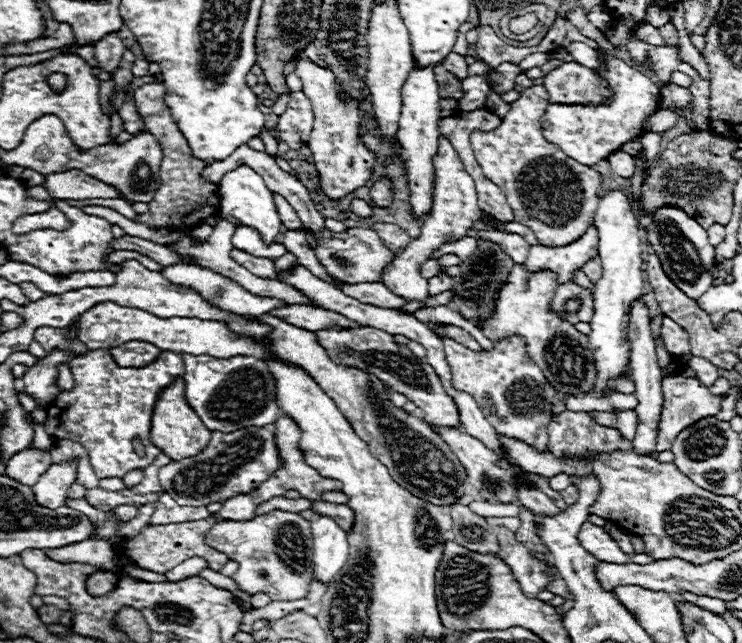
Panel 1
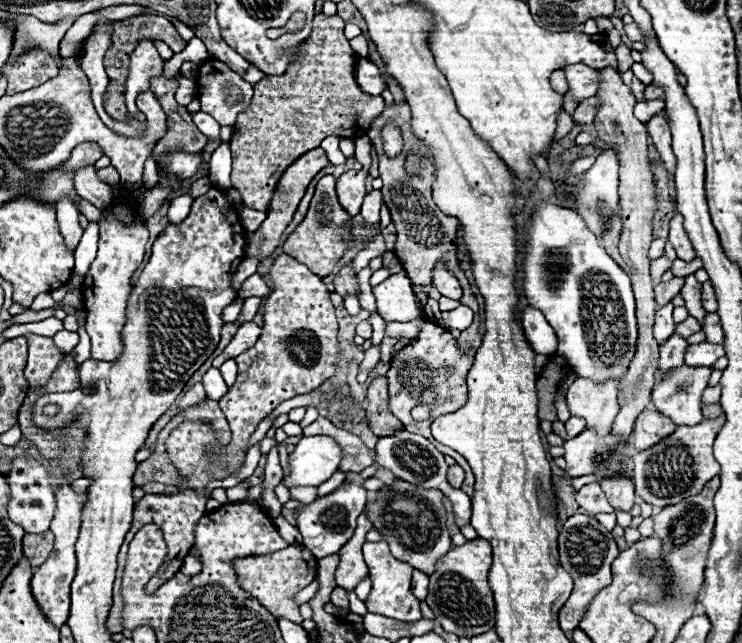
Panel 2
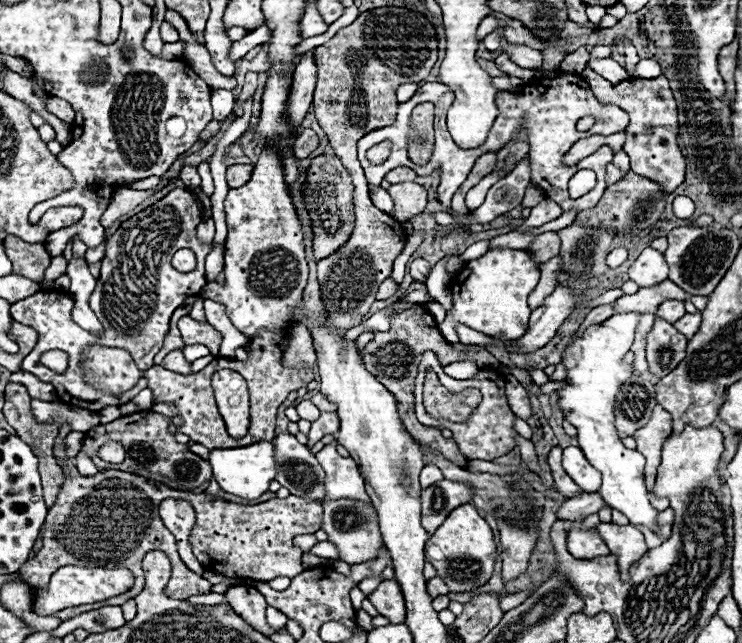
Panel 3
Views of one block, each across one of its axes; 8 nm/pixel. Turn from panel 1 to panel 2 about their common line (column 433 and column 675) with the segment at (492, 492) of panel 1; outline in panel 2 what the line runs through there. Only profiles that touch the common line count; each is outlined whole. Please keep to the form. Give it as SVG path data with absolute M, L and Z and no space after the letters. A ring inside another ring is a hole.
M646 408L638 416L636 426L634 426L634 446L638 450L646 450L654 446L656 442L660 442L662 438L666 438L668 434L672 434L674 428L676 424L670 418L666 418L654 408Z

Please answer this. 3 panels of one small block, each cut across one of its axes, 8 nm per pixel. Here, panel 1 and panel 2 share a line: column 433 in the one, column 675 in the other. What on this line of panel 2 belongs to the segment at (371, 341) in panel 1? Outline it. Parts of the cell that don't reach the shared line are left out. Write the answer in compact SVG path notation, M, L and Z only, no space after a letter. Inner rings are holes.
M680 366L664 374L652 390L652 402L658 412L668 416L676 426L694 426L702 420L702 392L708 386L712 368Z

